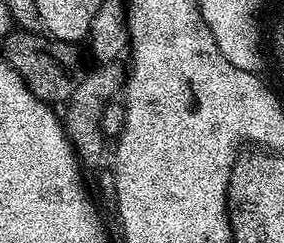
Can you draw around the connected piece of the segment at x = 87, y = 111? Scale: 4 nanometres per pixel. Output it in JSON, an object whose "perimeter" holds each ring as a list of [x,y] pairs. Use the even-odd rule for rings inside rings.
{"perimeter":[[[104,62],[94,66],[93,71],[88,70],[70,99],[65,103],[65,113],[62,114],[62,125],[65,134],[68,135],[69,142],[73,145],[74,152],[77,154],[78,162],[84,170],[106,168],[107,155],[105,144],[107,138],[102,131],[102,115],[105,106],[116,100],[124,90],[124,84],[127,80],[126,70],[118,62]]]}

